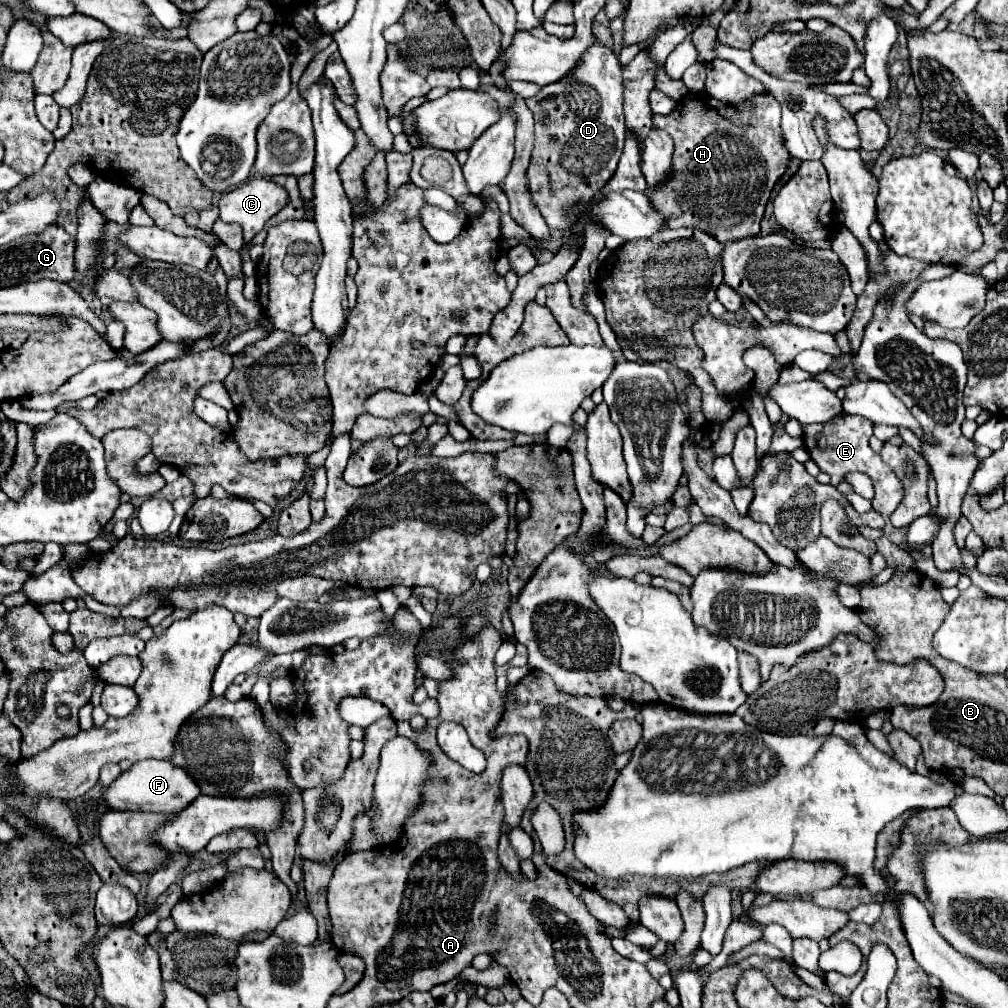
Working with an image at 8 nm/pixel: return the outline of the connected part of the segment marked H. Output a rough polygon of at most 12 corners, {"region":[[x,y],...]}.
{"region":[[688,94],[672,172],[648,186],[668,228],[754,238],[790,154],[780,102]]}

